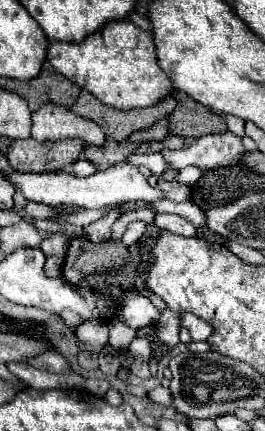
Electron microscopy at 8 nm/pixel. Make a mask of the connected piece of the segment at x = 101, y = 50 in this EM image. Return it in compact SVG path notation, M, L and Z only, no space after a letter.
M108 21L82 41L48 41L46 49L46 59L60 75L78 87L88 89L110 107L148 107L172 91L172 83L168 83L168 77L156 63L150 31L144 31L130 21Z

